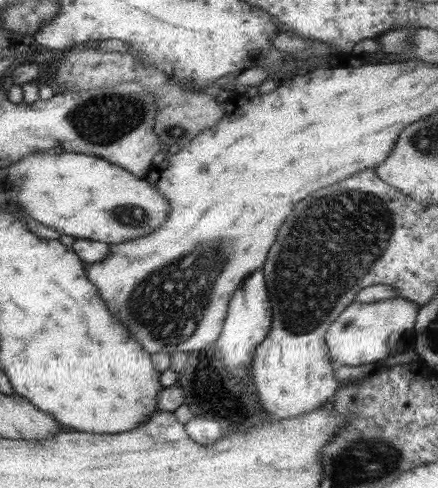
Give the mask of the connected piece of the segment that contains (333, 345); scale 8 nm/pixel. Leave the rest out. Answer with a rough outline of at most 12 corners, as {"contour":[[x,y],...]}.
{"contour":[[349,304],[324,340],[336,368],[377,362],[413,342],[418,306]]}

